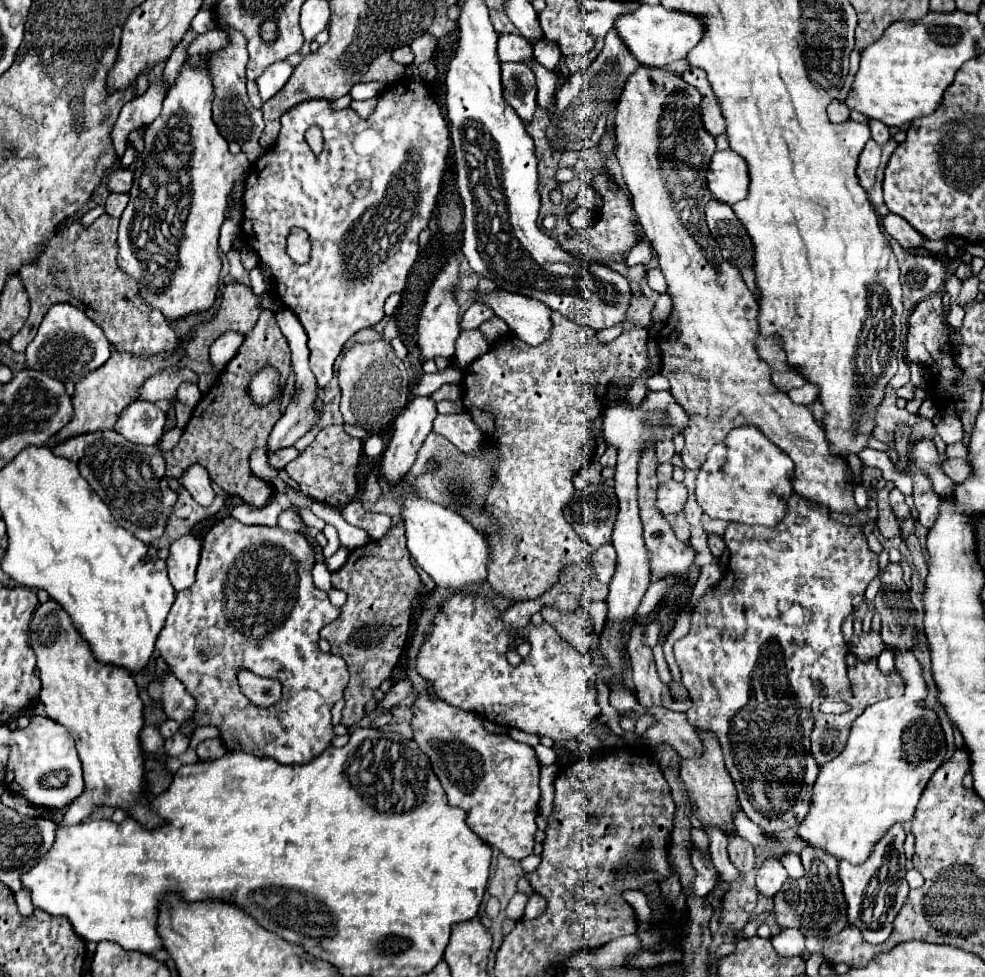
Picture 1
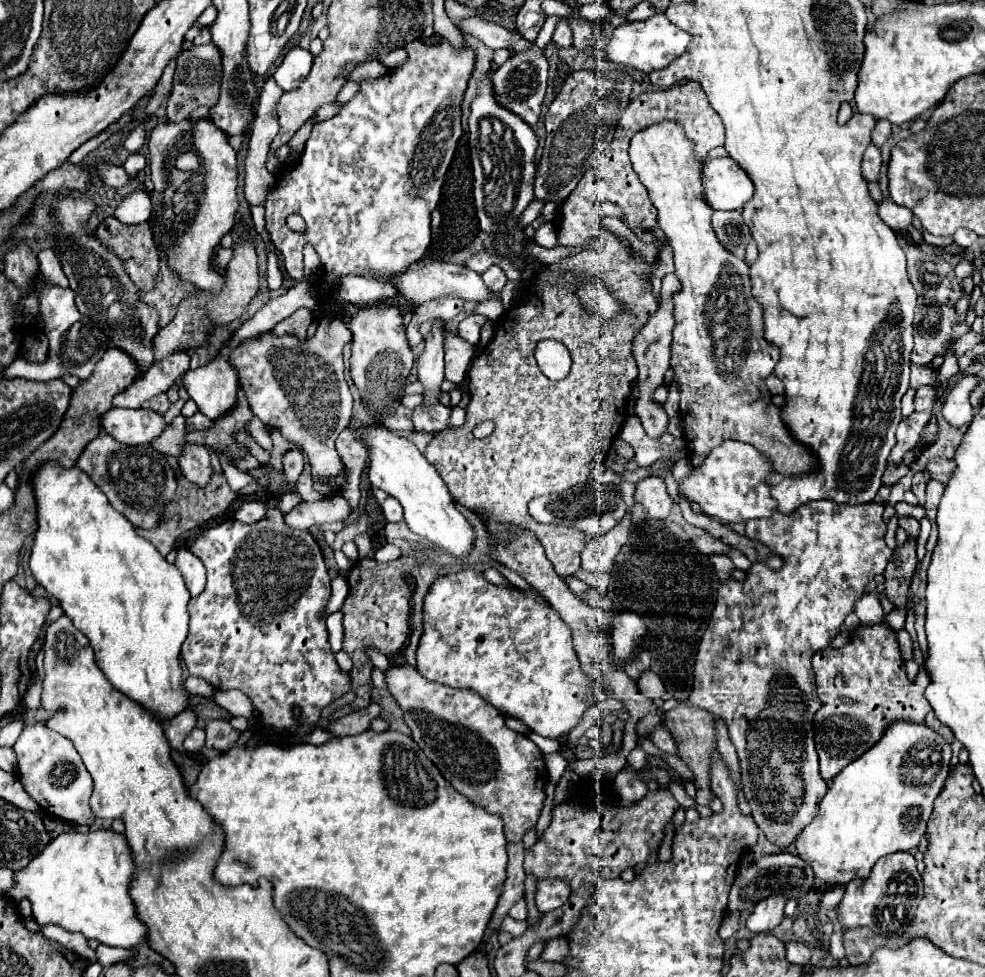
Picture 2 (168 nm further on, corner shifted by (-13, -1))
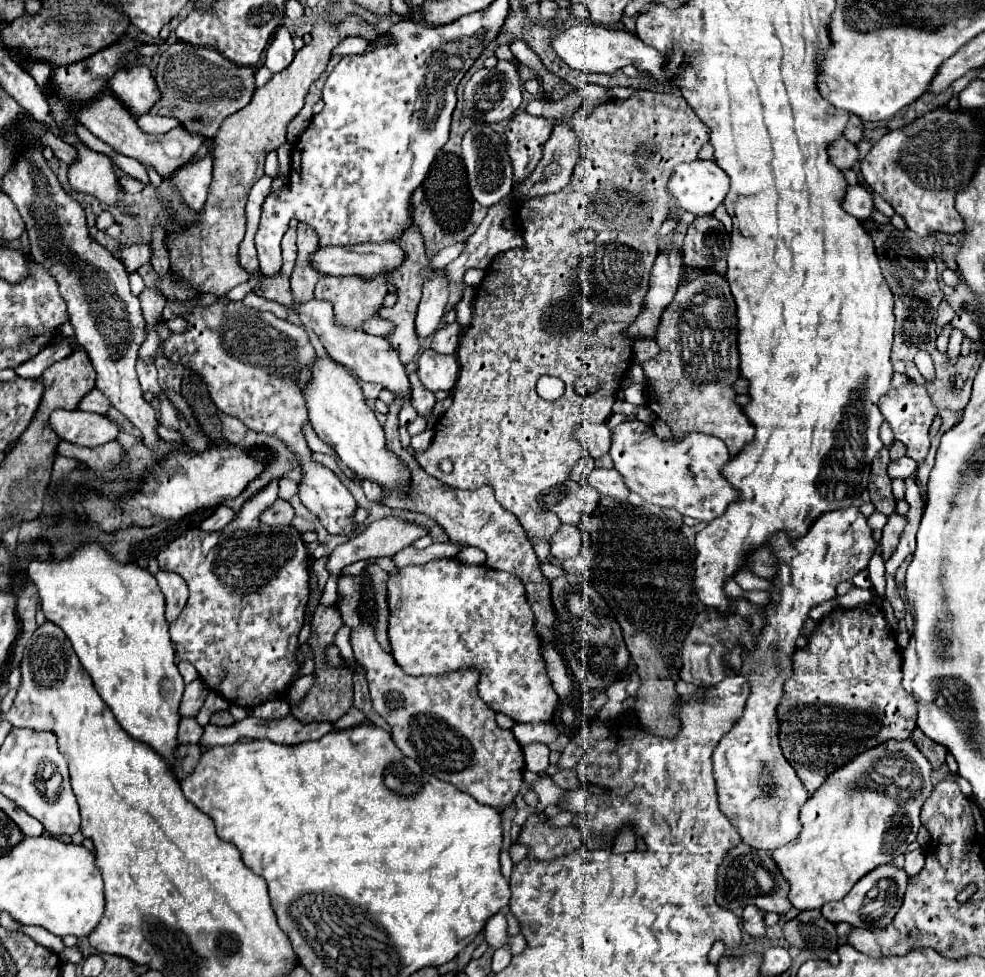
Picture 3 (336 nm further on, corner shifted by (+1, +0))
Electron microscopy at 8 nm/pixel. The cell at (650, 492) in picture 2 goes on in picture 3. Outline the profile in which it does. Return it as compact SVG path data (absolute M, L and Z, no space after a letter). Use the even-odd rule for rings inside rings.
M593 468L581 482L595 488L599 494L607 494L617 500L627 500L629 496L629 488L623 484L621 476L615 470Z

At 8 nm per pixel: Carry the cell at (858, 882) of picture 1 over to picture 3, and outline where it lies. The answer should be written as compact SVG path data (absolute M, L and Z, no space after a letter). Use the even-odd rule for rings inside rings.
M885 864L881 868L875 868L873 872L869 872L867 876L863 876L853 888L851 892L839 900L839 902L829 902L821 908L821 914L839 924L839 922L849 922L855 928L865 928L865 930L881 930L885 928L895 914L899 912L901 904L903 904L903 894L907 890L907 882L909 876L905 874L905 870L895 868L893 864Z

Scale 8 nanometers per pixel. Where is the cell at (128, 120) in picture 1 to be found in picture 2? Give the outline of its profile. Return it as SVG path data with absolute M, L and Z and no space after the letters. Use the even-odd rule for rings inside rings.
M127 157L127 161L125 161L125 171L133 177L137 171L141 171L141 169L145 169L145 165L147 165L147 161L145 161L145 157Z

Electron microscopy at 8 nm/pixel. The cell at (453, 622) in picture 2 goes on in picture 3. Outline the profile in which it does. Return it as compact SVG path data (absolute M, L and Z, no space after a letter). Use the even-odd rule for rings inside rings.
M437 558L421 566L403 566L387 580L389 600L389 644L391 656L409 676L445 674L445 670L477 668L481 672L479 696L483 702L511 716L515 722L549 722L559 704L541 656L541 640L535 630L533 610L525 598L521 580L509 572L499 572L487 564L471 566L457 558Z

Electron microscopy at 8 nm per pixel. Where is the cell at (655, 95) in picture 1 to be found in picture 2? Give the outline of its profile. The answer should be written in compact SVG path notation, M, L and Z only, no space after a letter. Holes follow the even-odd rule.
M661 121L659 125L651 125L647 129L641 129L639 133L633 135L631 139L631 147L629 147L629 157L633 163L635 173L639 175L641 183L647 187L651 203L657 209L657 227L667 235L669 247L673 249L673 259L675 259L675 275L681 281L681 289L679 293L673 293L673 305L675 305L675 329L673 329L673 343L671 343L671 367L675 371L675 379L679 383L679 391L681 391L681 403L679 403L679 417L683 421L683 431L685 431L685 443L687 443L687 453L689 459L693 463L693 467L699 467L705 459L707 453L711 453L713 447L717 447L721 441L727 439L739 439L745 443L751 443L755 449L759 449L761 453L769 455L773 461L773 467L777 473L783 473L785 477L797 477L799 473L811 473L811 469L815 469L815 457L811 457L811 453L807 453L807 449L803 449L803 445L799 445L799 441L795 441L791 437L791 431L787 429L787 425L783 425L783 411L779 405L775 405L771 401L771 395L765 387L765 379L773 373L777 361L779 361L779 349L775 349L775 345L771 345L765 337L763 337L763 309L761 305L753 299L751 295L751 279L749 279L749 265L743 259L737 259L735 255L731 255L727 249L723 249L723 245L719 245L719 239L715 237L715 231L711 227L711 215L713 209L711 205L707 205L707 199L703 197L703 161L695 161L695 143L683 133L683 129L679 129L677 121Z

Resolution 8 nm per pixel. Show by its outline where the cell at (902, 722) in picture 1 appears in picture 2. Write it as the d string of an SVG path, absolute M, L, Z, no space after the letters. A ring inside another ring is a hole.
M895 721L887 733L879 739L879 745L873 745L859 757L855 763L847 765L839 777L827 789L827 795L819 803L817 817L799 833L797 851L815 871L815 887L825 889L835 883L849 883L855 877L867 877L873 865L895 851L911 851L919 845L925 835L925 825L929 821L933 801L939 795L951 761L951 745L931 727L915 725L913 721Z

